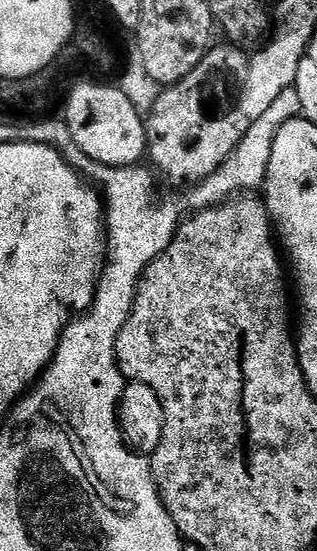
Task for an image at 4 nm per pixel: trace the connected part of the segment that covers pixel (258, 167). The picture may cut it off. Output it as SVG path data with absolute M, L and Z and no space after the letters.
M295 87L284 90L273 101L273 106L269 106L269 110L265 110L265 114L261 114L261 119L253 122L249 134L245 134L245 138L241 138L241 146L237 146L237 150L233 150L233 154L229 154L227 161L212 176L194 185L190 191L192 193L185 200L186 206L191 208L189 210L203 211L223 204L224 201L236 197L239 193L253 192L257 187L260 189L267 178L269 154L273 150L273 138L277 134L277 130L281 130L281 126L285 126L285 122L296 119L300 113L301 98Z

